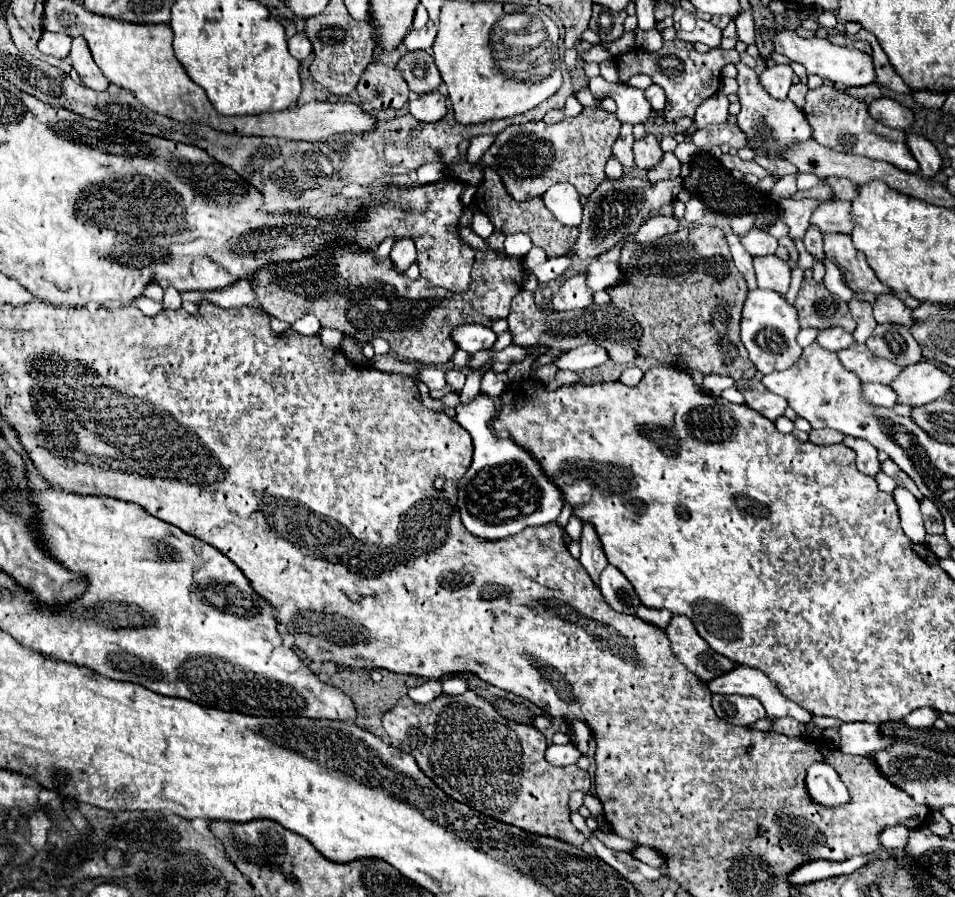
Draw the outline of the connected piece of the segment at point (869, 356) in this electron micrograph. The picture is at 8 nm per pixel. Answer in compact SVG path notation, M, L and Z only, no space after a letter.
M855 342L849 348L837 352L837 356L839 356L841 364L845 366L845 370L857 374L861 382L889 384L901 372L901 368L897 364L875 356L873 352L869 352L869 348L865 344Z

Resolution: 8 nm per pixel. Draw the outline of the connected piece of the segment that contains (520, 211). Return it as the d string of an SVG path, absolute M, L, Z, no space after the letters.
M491 168L485 170L485 178L483 182L477 186L477 194L473 204L493 222L493 226L497 230L501 230L505 236L515 234L515 232L523 232L529 234L529 238L533 240L535 246L543 248L547 252L549 258L562 256L571 250L571 244L575 244L575 238L579 236L579 230L573 226L565 226L561 222L557 222L553 218L553 214L545 208L541 198L533 198L533 200L525 200L525 202L513 202L511 196L507 194L501 178L497 176L497 172L493 172Z

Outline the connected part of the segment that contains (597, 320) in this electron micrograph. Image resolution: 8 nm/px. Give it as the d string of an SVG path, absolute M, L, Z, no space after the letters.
M521 290L511 302L511 314L507 316L509 320L509 330L515 338L519 338L519 346L531 348L539 344L547 344L549 348L577 348L589 342L595 342L603 346L609 352L609 358L615 364L637 364L637 342L643 334L641 326L637 324L635 316L631 312L621 312L613 304L603 304L603 306L589 306L585 310L569 310L569 312L541 312L535 302L533 294L527 290Z

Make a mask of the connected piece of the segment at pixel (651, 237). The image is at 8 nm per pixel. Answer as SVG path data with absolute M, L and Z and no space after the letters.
M657 216L657 218L651 218L651 220L647 220L641 228L639 228L639 232L633 236L633 240L637 242L637 244L649 244L649 242L655 242L655 240L659 240L661 236L665 236L665 234L673 234L673 232L677 232L677 218L675 216L671 216L671 218L667 218L667 216Z

